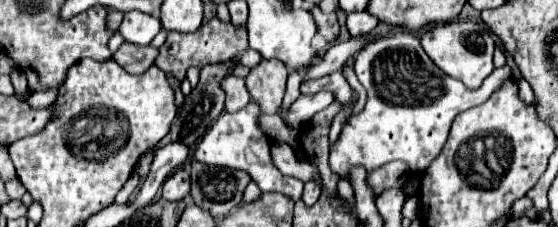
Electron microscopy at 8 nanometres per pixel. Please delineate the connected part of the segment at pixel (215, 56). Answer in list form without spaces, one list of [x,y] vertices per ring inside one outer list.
[[[217,16],[203,22],[201,28],[197,32],[191,34],[181,34],[181,32],[169,32],[165,44],[159,50],[157,56],[157,68],[161,68],[163,72],[175,76],[175,80],[181,84],[185,80],[187,68],[197,66],[203,68],[207,64],[213,62],[225,62],[231,60],[233,56],[241,54],[247,50],[247,36],[245,36],[245,26],[235,26],[233,22],[223,22]]]

